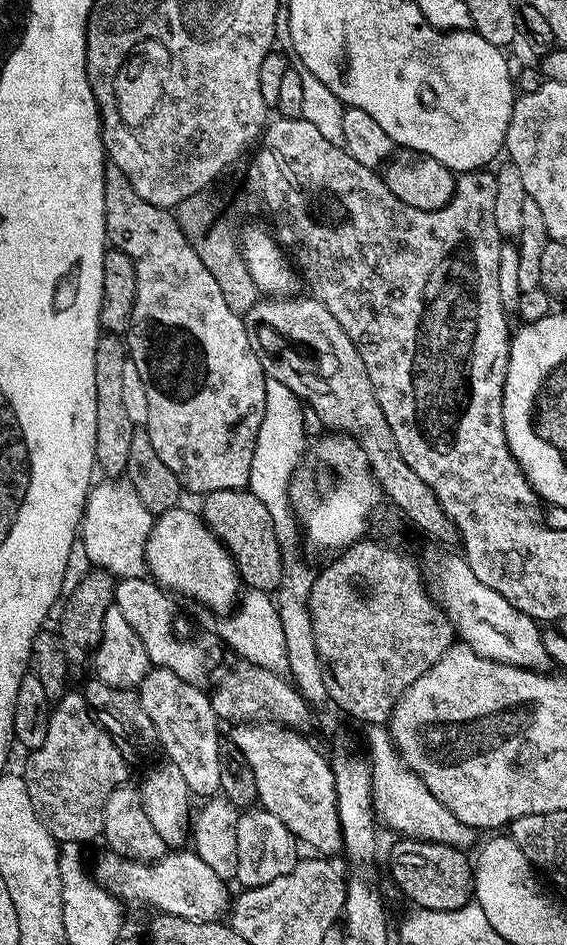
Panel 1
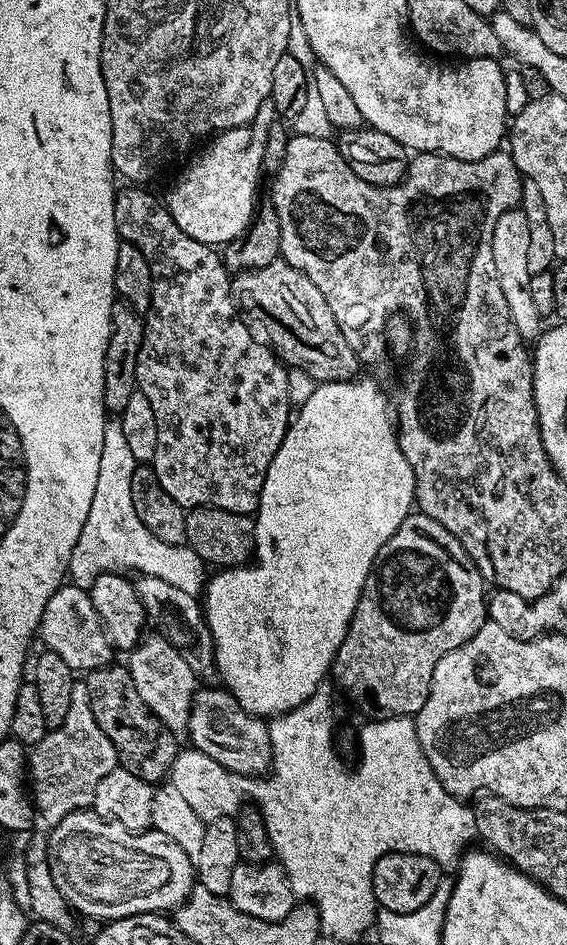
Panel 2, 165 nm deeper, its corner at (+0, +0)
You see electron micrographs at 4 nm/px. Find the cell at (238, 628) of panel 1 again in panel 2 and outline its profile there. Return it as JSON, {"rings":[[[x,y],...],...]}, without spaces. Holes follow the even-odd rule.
{"rings":[[[107,419],[104,434],[104,450],[99,458],[93,501],[90,502],[86,523],[68,563],[69,581],[79,588],[87,589],[104,572],[138,573],[160,578],[187,594],[199,597],[208,580],[207,565],[187,544],[170,545],[162,542],[139,520],[130,494],[132,474],[138,463],[122,435],[120,420]]]}

